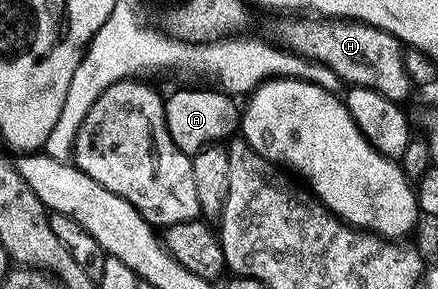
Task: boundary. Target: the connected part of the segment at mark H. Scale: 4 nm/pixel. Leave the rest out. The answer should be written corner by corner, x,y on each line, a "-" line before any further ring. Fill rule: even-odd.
289,16
286,22
277,26
276,41
282,47
312,62
323,64
339,76
342,83
349,86
362,86
387,96
387,100
398,104
411,91
407,68
403,68
405,50
403,43
394,34
383,32
365,22
354,22
344,18
324,16

